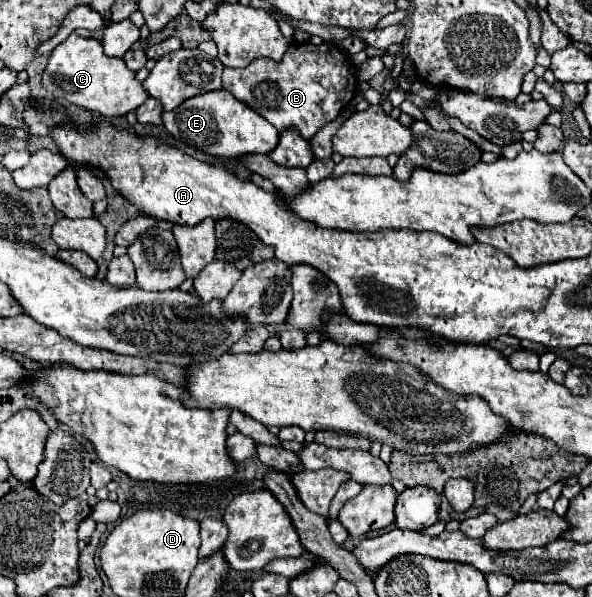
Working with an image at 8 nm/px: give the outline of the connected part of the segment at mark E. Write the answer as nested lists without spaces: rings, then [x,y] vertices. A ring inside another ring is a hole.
[[[213,90],[209,94],[199,94],[197,98],[185,100],[177,110],[163,112],[163,124],[169,134],[177,140],[223,158],[237,158],[245,154],[269,154],[279,142],[279,130],[269,126],[265,118],[249,110],[241,100],[233,98],[227,90]]]

